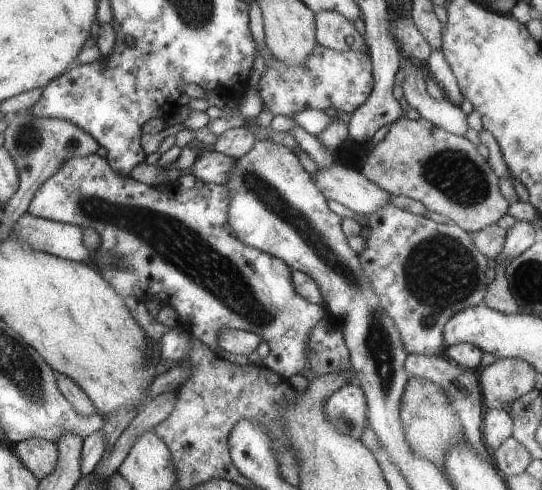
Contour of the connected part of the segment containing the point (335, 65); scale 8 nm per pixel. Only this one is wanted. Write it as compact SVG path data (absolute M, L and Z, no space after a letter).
M318 45L313 53L307 58L304 66L288 66L286 63L273 58L271 67L265 70L257 91L262 99L263 108L269 108L274 115L286 115L292 117L295 112L305 108L316 110L336 109L353 113L359 109L369 97L374 86L372 61L365 52L336 52L335 50Z

